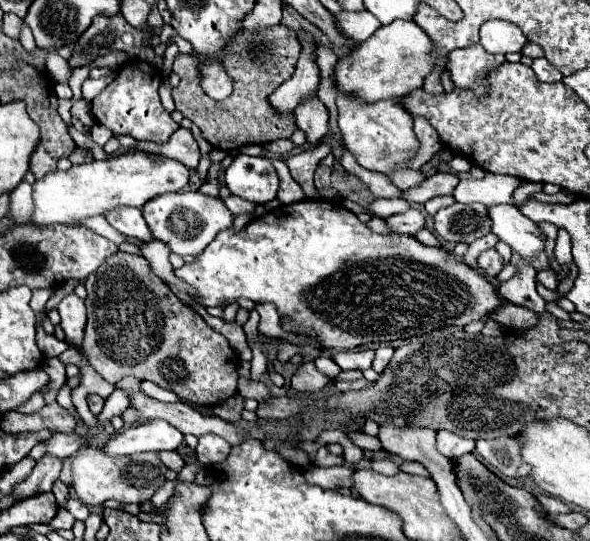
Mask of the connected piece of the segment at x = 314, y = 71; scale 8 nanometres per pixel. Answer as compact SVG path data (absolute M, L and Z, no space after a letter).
M304 32L298 34L298 40L302 44L302 50L294 74L268 96L268 104L278 114L292 114L300 102L316 94L320 84L320 68L316 64L312 44L306 40Z

